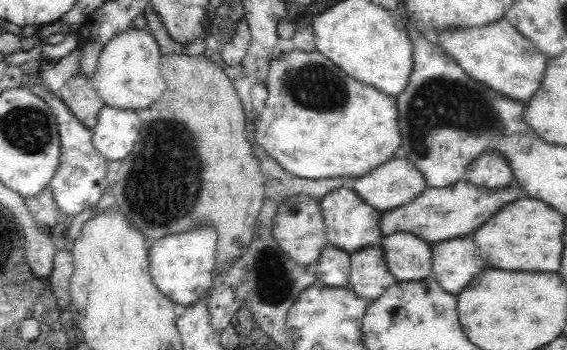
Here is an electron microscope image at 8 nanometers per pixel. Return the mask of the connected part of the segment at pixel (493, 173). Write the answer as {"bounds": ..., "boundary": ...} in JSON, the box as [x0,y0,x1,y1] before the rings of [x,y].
{"bounds":[464,152,514,191],"boundary":[[[485,152],[468,166],[464,180],[486,191],[509,189],[514,181],[505,157],[497,152]]]}

